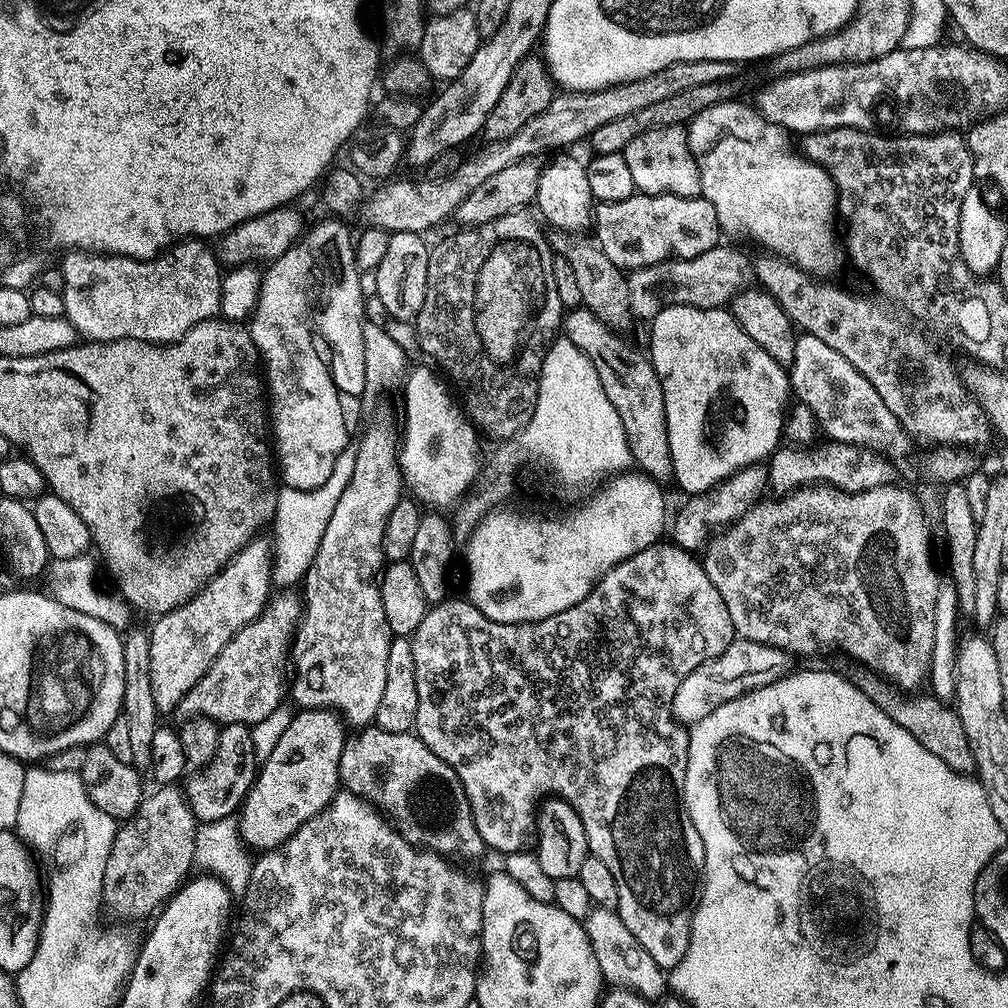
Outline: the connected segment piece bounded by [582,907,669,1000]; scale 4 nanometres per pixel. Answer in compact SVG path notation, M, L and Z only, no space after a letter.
M593 907L582 923L588 942L594 950L594 958L598 958L600 972L609 985L627 988L648 1000L657 1000L665 995L669 987L665 969L660 968L658 962L650 958L646 946L642 946L642 942L638 942L638 938L626 930L626 922L622 922L619 912L610 908Z

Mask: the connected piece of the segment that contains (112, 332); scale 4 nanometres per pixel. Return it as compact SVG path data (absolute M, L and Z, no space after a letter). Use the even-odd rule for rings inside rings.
M185 238L167 248L158 256L150 260L135 260L129 256L114 256L103 252L89 252L87 250L68 250L64 261L58 264L62 278L66 280L64 291L64 315L68 321L76 327L77 333L88 342L107 342L110 340L141 340L151 344L173 344L175 340L181 340L194 326L198 326L204 320L211 320L220 316L220 281L222 279L222 265L217 253L207 248L205 241L200 238Z

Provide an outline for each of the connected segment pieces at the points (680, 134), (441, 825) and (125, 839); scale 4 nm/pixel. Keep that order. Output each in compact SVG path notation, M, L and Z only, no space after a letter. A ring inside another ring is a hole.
M681 125L662 126L646 130L630 142L623 150L630 165L630 175L634 177L637 193L646 196L681 196L690 198L700 195L700 175L698 162L690 150L687 131Z
M369 726L361 736L353 740L351 737L345 743L341 755L340 782L347 791L368 801L396 833L417 849L427 850L443 858L485 855L486 849L478 834L478 826L474 826L472 807L458 774L454 774L454 770L412 732L387 732Z
M160 786L152 790L156 792L149 791L135 815L116 829L110 858L106 858L104 904L117 908L124 916L151 917L176 895L196 864L198 821L187 795L178 789Z

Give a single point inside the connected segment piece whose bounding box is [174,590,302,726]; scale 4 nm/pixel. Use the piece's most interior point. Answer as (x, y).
(244, 685)

